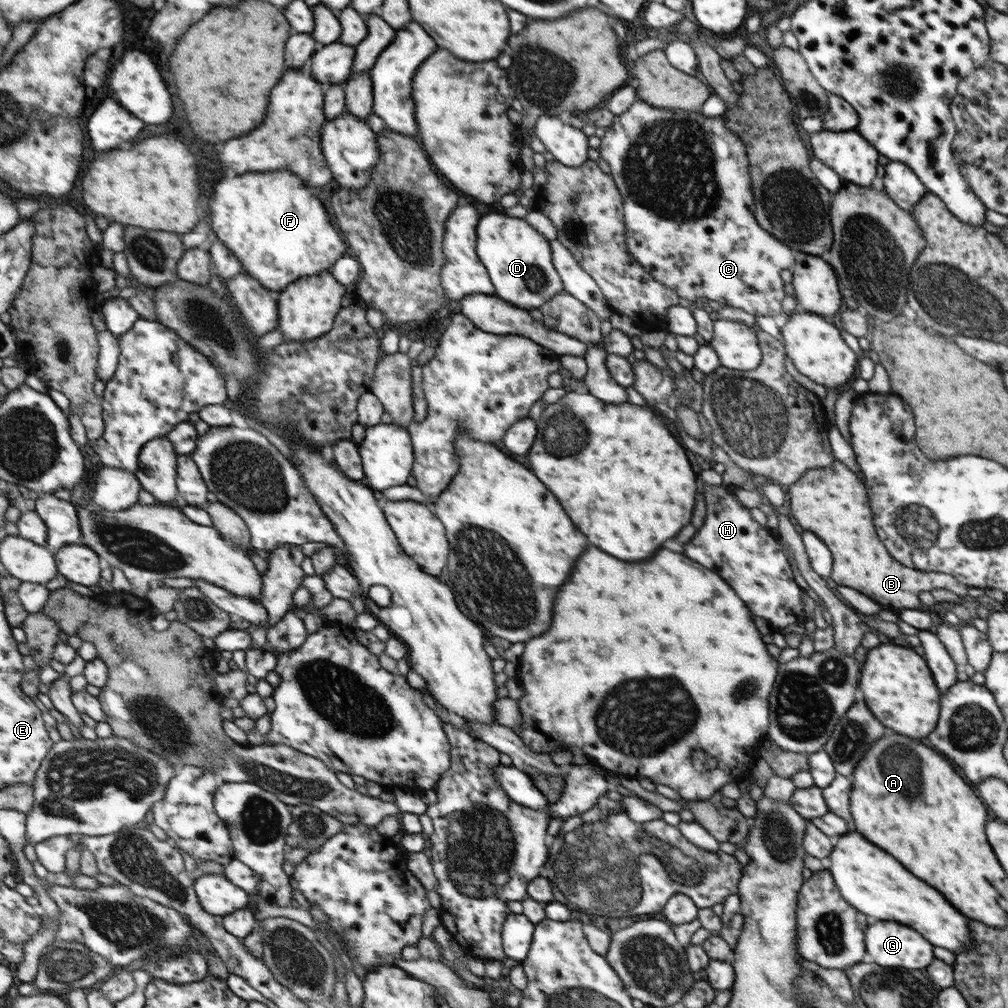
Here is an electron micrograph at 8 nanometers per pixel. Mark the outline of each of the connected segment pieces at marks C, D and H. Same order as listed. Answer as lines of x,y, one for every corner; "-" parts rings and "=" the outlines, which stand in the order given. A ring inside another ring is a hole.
634,100
625,112
613,117
611,124
605,127
597,148
603,162
609,166
609,175
617,180
617,188
621,188
620,196
625,196
624,236
629,236
629,252
633,252
633,260
637,260
641,268
652,277
673,289
677,296
686,298
692,304
695,300
706,298
715,300
721,305
739,308
747,314
773,317
781,312
781,298
785,296
783,284
779,278
779,270
787,270
793,264
793,254
787,246
781,244
759,226
753,217
752,181
749,176
749,160
745,146
737,134
733,134
721,117
704,117
691,111
655,108
645,101
=
487,214
477,222
475,255
484,264
496,297
521,308
539,308
557,293
563,292
563,282
552,264
547,240
530,228
523,219
505,214
=
721,485
705,486
703,496
705,496
706,504
705,518
691,540
683,546
683,550
685,550
683,554
709,570
713,568
713,572
717,573
717,576
721,576
721,580
727,582
733,588
733,592
737,592
737,596
744,601
753,616
759,616
773,626
771,632
787,628
789,624
803,624
803,622
799,622
801,618
805,618
803,604
801,604
801,590
791,578
791,570
785,562
785,556
781,554
779,544
769,536
769,532
765,528
761,528
759,523
753,522
749,509
742,506
732,489

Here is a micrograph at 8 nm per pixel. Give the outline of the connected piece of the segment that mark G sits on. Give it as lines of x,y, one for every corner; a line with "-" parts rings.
879,920
865,928
865,948
869,948
869,956
871,962
877,962
881,968
891,968
891,966
903,966
903,968
911,968
919,970
928,967
934,959
933,945
929,944
921,933
903,926
903,924
895,924
895,922
887,922
887,920

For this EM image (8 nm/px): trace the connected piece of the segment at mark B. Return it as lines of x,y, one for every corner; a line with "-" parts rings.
838,460
828,467
805,471
796,483
787,486
785,511
795,525
807,532
815,532
821,542
831,550
833,570
830,581
835,582
879,602
883,608
921,608
917,594
923,590
945,588
958,597
966,597
967,587
953,576
940,572
921,572
907,568
877,540
867,504
863,484

